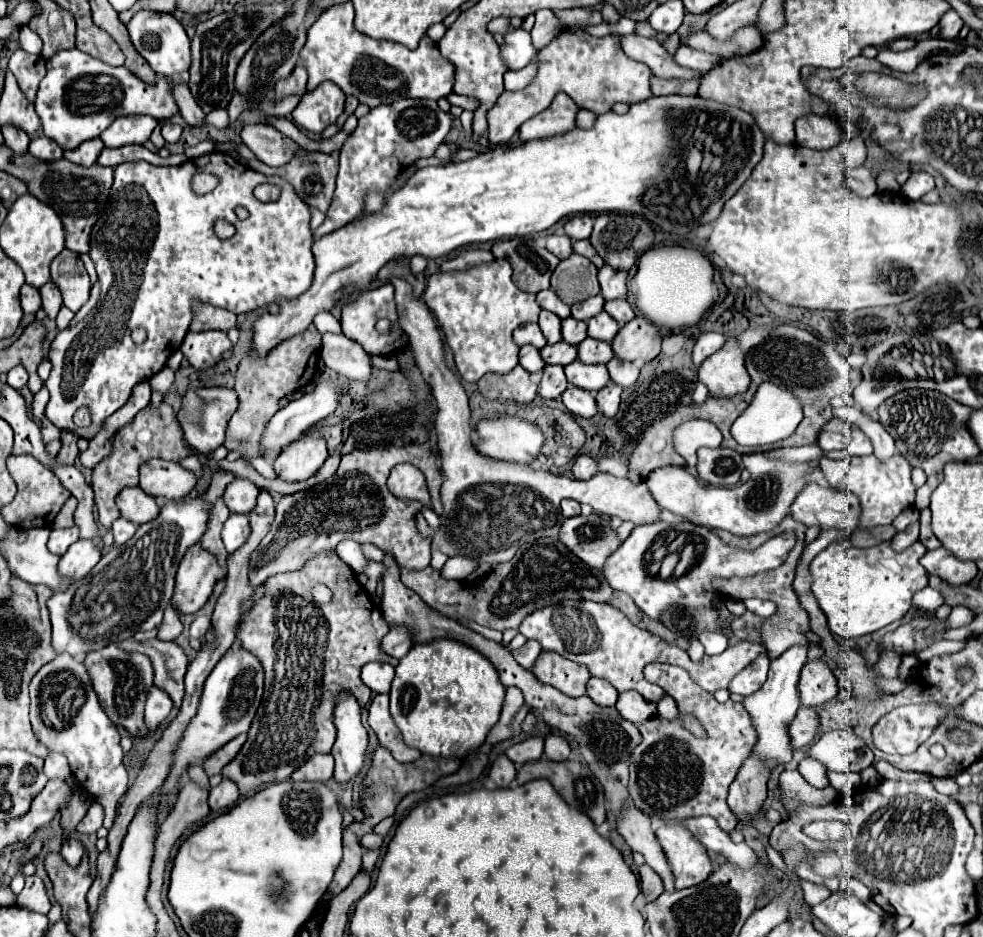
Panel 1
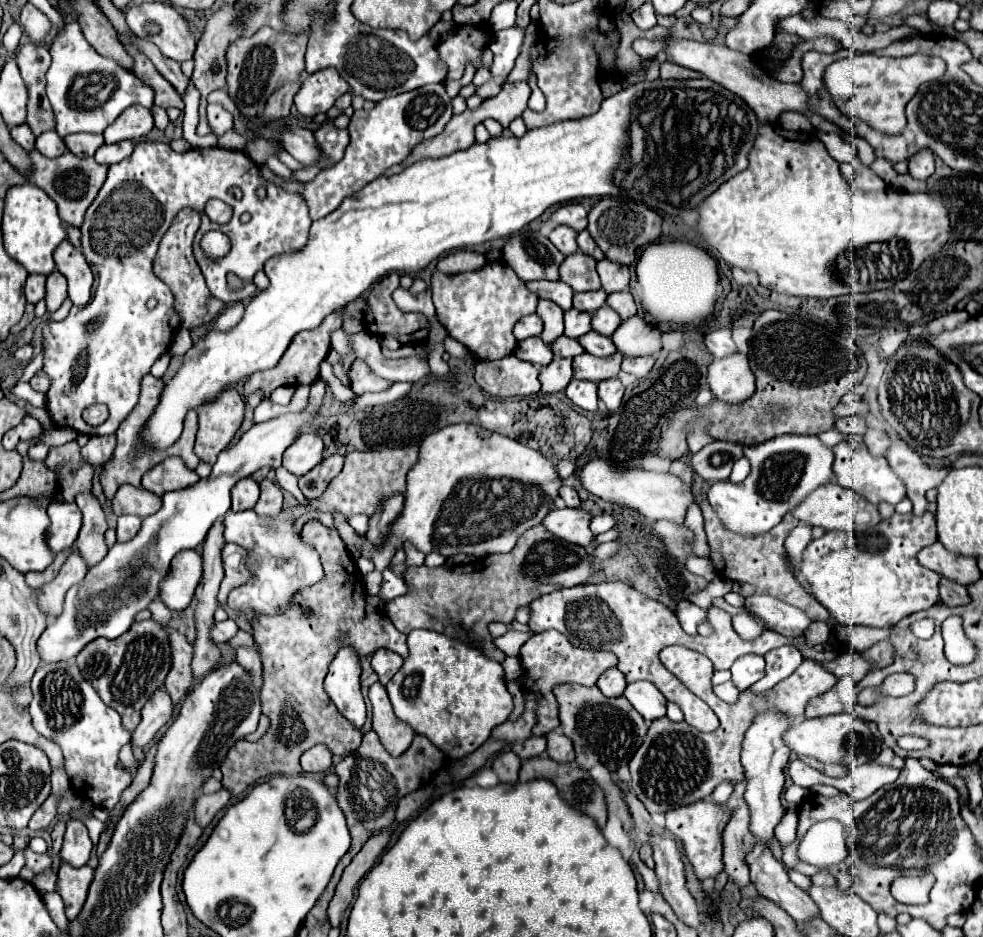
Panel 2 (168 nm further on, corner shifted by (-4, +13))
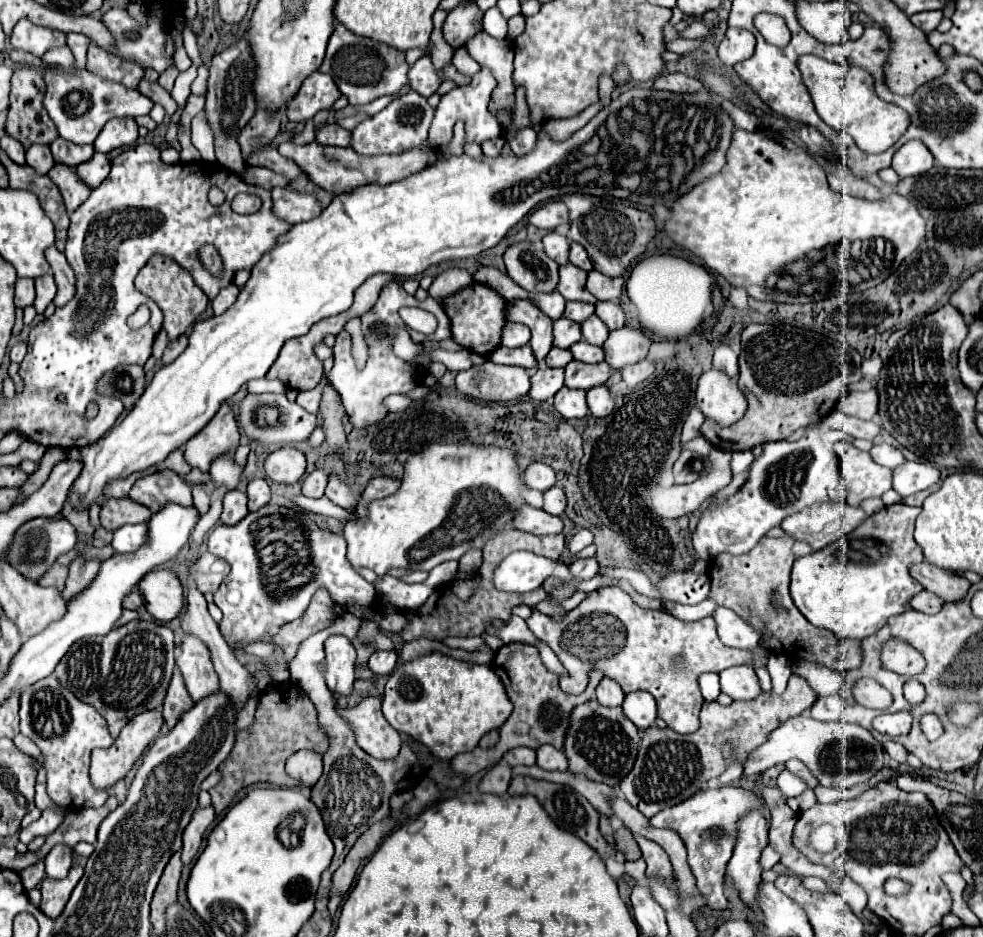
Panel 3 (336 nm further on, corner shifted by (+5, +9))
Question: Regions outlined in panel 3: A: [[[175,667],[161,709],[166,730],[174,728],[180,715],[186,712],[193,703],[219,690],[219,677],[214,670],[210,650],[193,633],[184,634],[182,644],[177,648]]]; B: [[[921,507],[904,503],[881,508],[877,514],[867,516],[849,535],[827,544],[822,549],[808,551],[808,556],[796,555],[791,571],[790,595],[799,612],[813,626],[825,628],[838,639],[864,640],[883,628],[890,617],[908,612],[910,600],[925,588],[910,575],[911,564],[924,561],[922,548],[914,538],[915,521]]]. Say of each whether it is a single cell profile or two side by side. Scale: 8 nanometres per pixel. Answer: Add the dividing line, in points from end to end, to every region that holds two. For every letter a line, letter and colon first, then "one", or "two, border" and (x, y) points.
A: two, border (176, 667), (185, 685), (193, 702)
B: one

